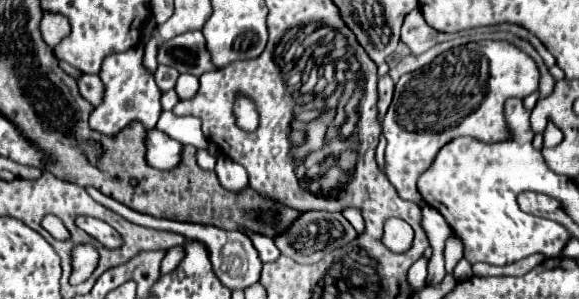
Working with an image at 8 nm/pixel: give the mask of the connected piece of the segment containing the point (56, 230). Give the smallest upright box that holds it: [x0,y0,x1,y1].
[43,217,70,239]

